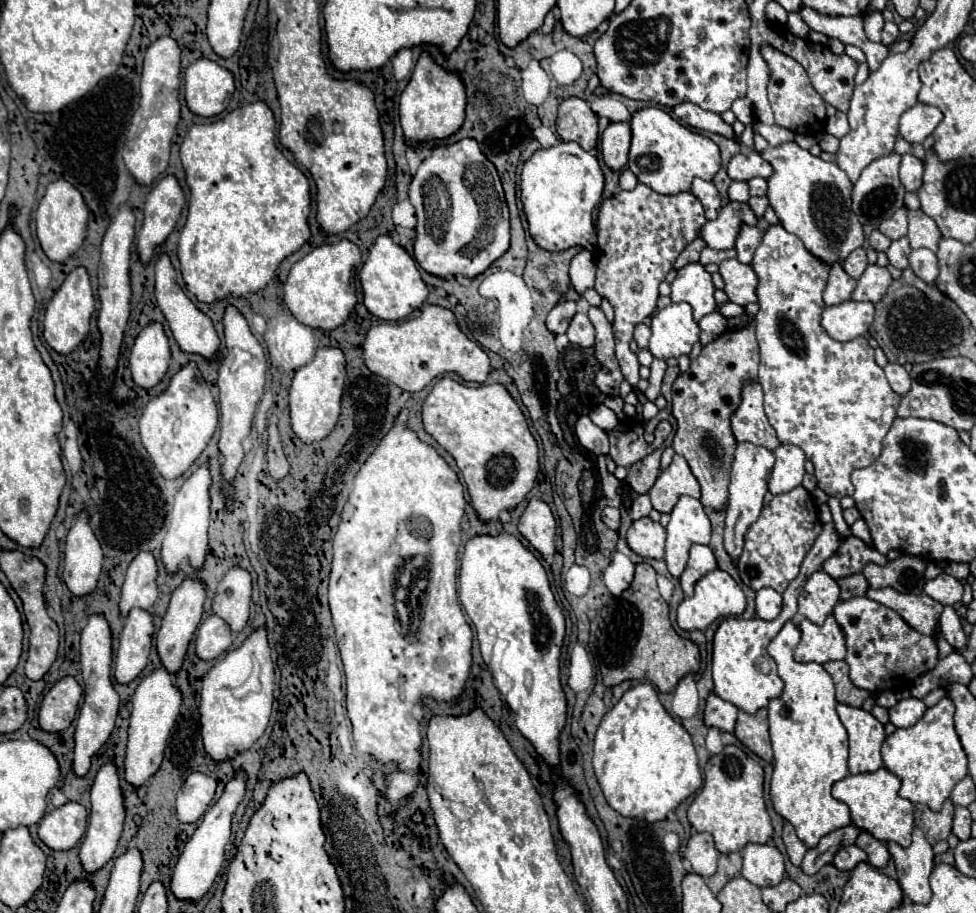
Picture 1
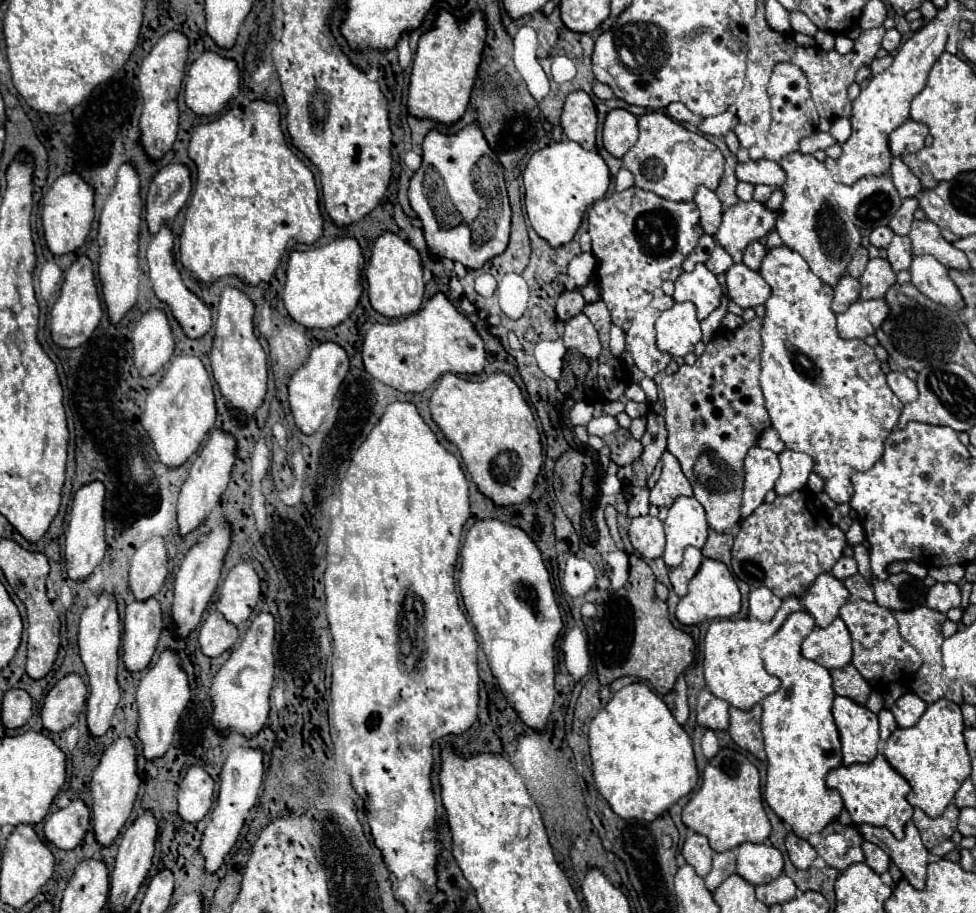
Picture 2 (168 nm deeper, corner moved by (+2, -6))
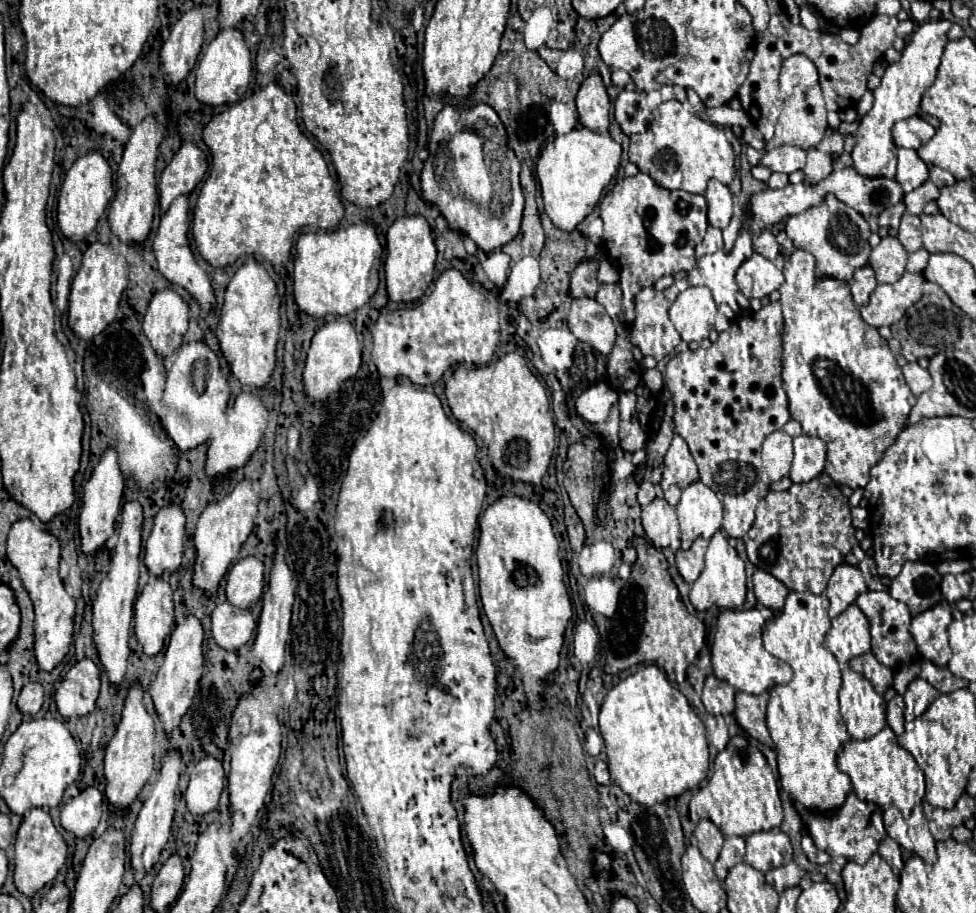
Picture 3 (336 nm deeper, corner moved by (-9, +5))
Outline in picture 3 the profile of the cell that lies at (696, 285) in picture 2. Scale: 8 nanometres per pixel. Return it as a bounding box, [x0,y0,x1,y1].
[688,230,752,314]

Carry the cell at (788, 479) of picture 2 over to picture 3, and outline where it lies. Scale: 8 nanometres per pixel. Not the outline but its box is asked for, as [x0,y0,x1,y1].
[790,436,826,482]

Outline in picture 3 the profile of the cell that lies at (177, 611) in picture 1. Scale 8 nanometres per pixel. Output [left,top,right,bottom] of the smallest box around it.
[194,480,258,592]

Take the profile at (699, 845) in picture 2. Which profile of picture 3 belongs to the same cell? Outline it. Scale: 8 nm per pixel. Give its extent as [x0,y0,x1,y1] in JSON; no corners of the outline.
[694,820,724,864]

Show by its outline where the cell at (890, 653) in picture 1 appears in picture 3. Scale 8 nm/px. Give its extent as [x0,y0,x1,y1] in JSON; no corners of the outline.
[856,590,918,670]

